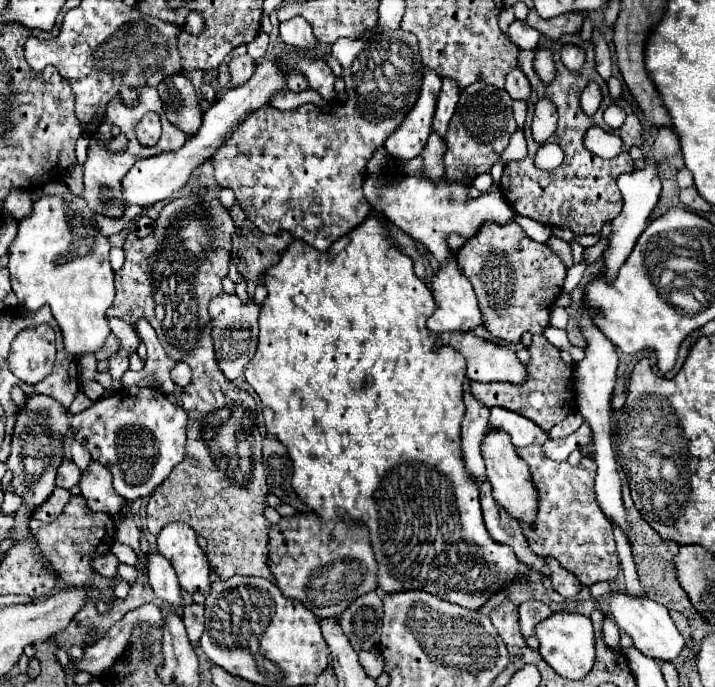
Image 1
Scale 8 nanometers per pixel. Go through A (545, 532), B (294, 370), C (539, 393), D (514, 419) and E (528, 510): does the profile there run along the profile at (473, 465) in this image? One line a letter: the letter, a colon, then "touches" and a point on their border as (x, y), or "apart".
A: apart
B: touches (460, 437)
C: touches (477, 397)
D: touches (488, 418)
E: touches (481, 455)

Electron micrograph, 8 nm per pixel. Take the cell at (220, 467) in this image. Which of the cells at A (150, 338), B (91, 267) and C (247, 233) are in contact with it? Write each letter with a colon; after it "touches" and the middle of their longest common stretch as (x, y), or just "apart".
A: touches (157, 337)
B: touches (113, 297)
C: touches (231, 235)

